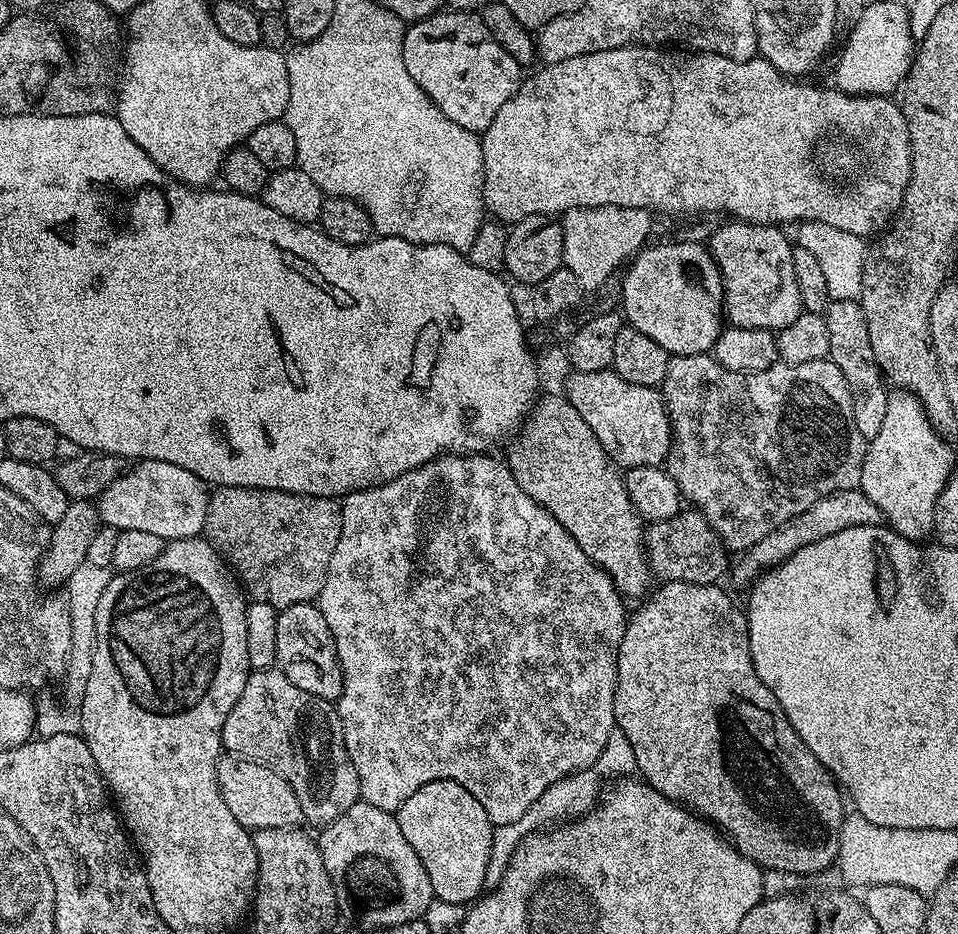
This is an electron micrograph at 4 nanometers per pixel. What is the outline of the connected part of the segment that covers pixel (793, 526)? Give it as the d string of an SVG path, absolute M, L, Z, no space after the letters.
M859 488L838 490L818 502L814 502L814 506L810 506L810 510L802 510L802 514L798 514L778 530L766 534L766 538L754 542L754 546L747 548L737 559L741 559L737 564L735 561L730 577L732 576L732 580L736 584L751 585L760 573L767 572L770 568L780 567L780 563L786 558L790 558L790 554L802 550L802 546L810 546L810 542L822 542L822 538L830 538L830 534L838 534L838 530L850 530L850 526L884 524L885 520L884 515L878 510L878 506L874 506L874 502L870 502L870 498L866 498L866 494Z

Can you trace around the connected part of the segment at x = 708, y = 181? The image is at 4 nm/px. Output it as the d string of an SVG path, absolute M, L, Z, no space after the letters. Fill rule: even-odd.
M633 46L630 48L615 48L614 50L598 50L594 54L582 54L578 58L566 58L566 62L544 64L541 69L541 72L534 73L529 80L528 77L521 79L520 89L512 95L510 102L506 102L506 106L502 106L502 110L498 110L498 114L494 114L494 122L490 122L490 126L482 134L480 145L482 146L482 158L484 159L484 206L491 215L492 212L496 215L493 217L497 221L515 222L526 218L530 214L542 214L543 216L563 214L570 208L597 208L609 204L610 206L626 206L627 208L646 208L656 214L664 211L668 216L692 216L695 212L728 211L729 217L744 220L748 224L771 224L773 226L785 226L784 224L790 223L791 220L796 220L795 222L821 220L830 226L838 226L838 230L846 230L849 234L872 238L883 233L891 225L897 212L904 204L906 186L912 177L910 130L906 124L903 107L897 101L895 104L892 98L888 96L851 96L841 92L835 86L815 88L812 84L804 84L808 82L797 82L795 79L781 76L779 70L774 66L770 66L770 62L766 62L763 58L747 60L746 62L734 62L734 58L722 58L718 54L710 54L709 52L689 51L685 54L680 50L665 50L660 46Z

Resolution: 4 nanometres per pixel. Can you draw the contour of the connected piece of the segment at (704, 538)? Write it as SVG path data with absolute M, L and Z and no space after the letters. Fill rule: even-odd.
M682 510L674 518L666 518L662 522L654 522L653 524L648 524L646 531L644 533L644 553L648 556L648 566L653 577L657 576L657 581L667 582L669 580L681 580L682 582L694 582L695 584L715 584L721 578L720 575L727 573L730 568L730 560L728 564L728 559L730 559L730 553L724 544L718 538L716 531L710 526L710 522L706 522L706 518L701 514L701 512L695 510Z

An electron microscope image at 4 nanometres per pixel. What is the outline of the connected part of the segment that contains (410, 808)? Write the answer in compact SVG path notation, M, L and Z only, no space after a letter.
M439 780L422 786L406 802L402 802L400 811L395 813L398 826L402 826L402 834L414 854L426 866L426 874L430 877L432 895L435 899L451 904L471 905L485 891L486 866L490 862L490 846L492 845L493 823L491 818L482 810L482 802L470 794L458 782L453 780Z

